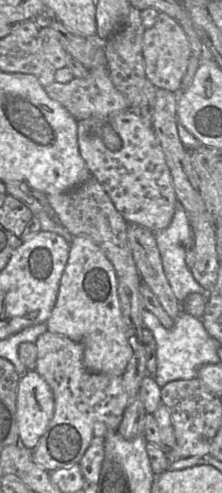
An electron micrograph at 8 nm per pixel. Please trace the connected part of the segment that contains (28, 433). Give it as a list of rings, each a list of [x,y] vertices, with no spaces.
[[[34,370],[21,375],[16,400],[19,443],[32,450],[38,444],[54,414],[55,400],[47,382]]]

